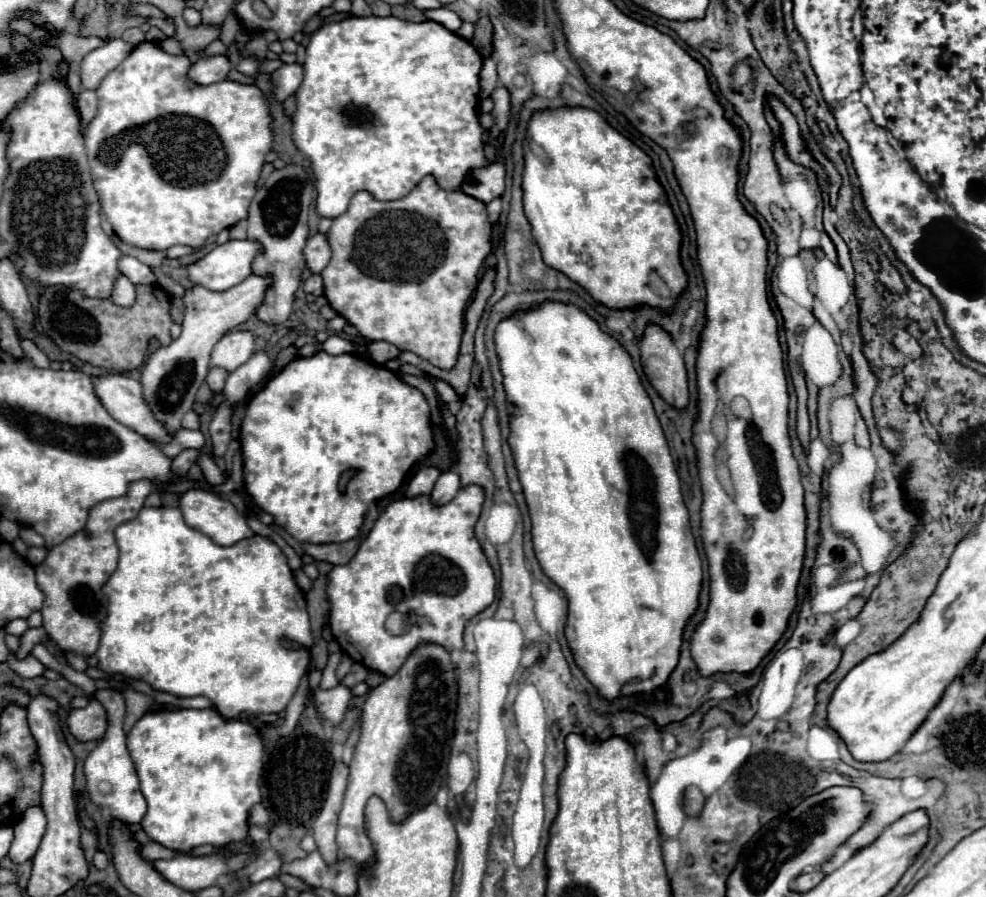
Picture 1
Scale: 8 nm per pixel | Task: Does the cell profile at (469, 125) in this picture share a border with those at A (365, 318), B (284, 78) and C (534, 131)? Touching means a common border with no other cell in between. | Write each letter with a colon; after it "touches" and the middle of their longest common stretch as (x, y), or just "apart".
A: touches (395, 199)
B: touches (302, 79)
C: apart

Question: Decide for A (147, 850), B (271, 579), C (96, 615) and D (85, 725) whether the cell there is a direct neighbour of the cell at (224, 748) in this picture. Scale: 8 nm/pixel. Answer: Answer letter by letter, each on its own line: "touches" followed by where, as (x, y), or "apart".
A: touches (165, 847)
B: touches (222, 715)
C: apart
D: apart

